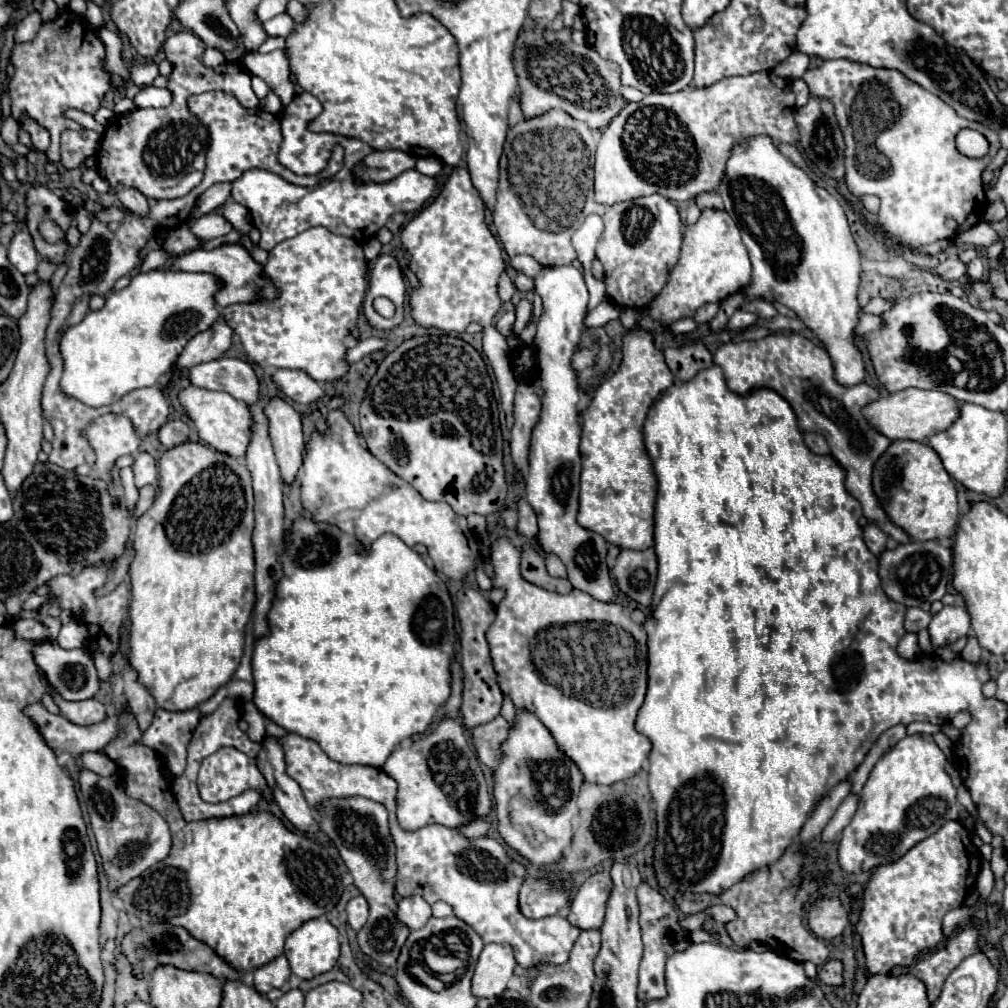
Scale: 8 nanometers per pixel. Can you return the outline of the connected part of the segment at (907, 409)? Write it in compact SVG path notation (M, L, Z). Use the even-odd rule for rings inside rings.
M907 388L895 394L889 394L887 398L879 398L863 408L863 414L867 416L869 424L875 426L881 434L885 434L891 440L917 440L927 442L931 434L947 430L955 418L959 418L959 402L951 398L949 394L943 394L939 390L919 390L919 388Z

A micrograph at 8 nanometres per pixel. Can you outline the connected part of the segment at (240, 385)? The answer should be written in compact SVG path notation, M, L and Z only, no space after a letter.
M219 358L199 364L187 372L193 386L203 390L223 390L233 398L253 406L259 402L259 380L253 366L239 358Z

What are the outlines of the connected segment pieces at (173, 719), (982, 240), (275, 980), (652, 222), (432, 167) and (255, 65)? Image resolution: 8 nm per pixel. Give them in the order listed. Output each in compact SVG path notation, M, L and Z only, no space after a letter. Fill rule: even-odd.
M157 708L151 726L143 732L141 744L161 752L167 758L167 764L173 774L183 774L187 762L187 742L195 732L195 726L201 720L201 712L197 708L183 712L169 712ZM189 726L189 738L187 738Z
M991 224L973 226L971 230L965 230L957 236L957 244L973 244L973 246L983 246L983 248L989 248L991 244L999 240L1001 236L991 228Z
M277 956L275 960L259 966L255 970L255 988L261 994L267 994L273 988L281 988L283 982L287 982L291 970L285 956Z
M651 194L643 198L635 198L629 202L619 202L613 204L607 214L603 216L605 222L605 232L597 244L597 258L601 260L605 268L605 286L607 286L607 296L621 308L645 308L663 288L667 282L669 270L677 264L679 260L679 250L683 242L683 222L681 216L675 208L675 204L661 194Z
M419 158L417 166L415 166L415 170L419 170L421 174L427 174L427 176L437 176L441 168L443 168L443 164L439 162L439 158Z
M277 50L269 54L259 54L259 52L247 52L243 58L245 68L251 74L261 76L271 90L275 90L281 98L283 108L287 108L297 94L297 88L289 82L289 66L287 66L287 50Z

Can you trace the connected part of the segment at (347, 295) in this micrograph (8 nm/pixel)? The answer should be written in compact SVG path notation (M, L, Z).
M309 228L295 238L287 238L279 242L273 250L269 250L269 260L265 264L265 276L279 286L281 294L271 302L257 304L231 304L221 310L223 320L233 328L233 332L241 338L245 354L255 360L263 368L289 368L289 370L305 370L317 382L333 382L343 378L349 372L347 350L357 346L359 328L357 316L361 308L361 300L367 288L367 262L363 256L361 244L353 238L343 238L331 234L327 228Z

